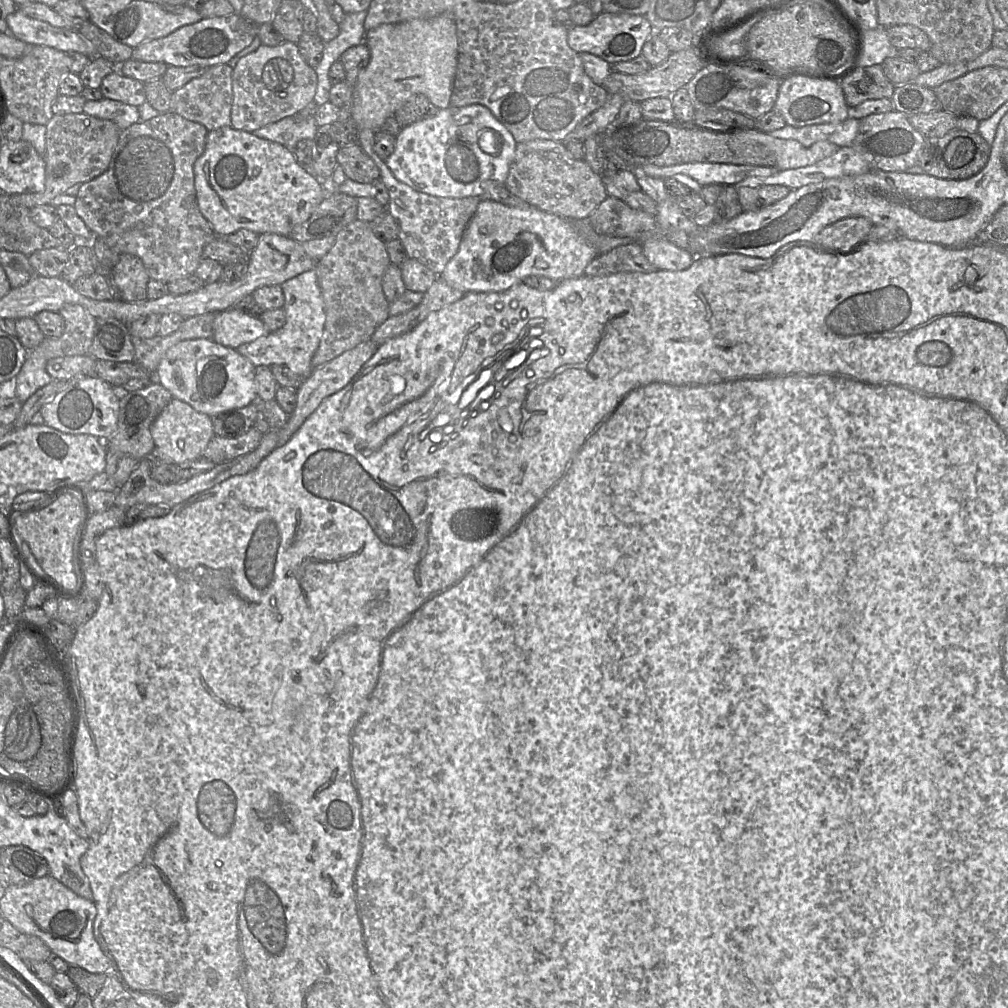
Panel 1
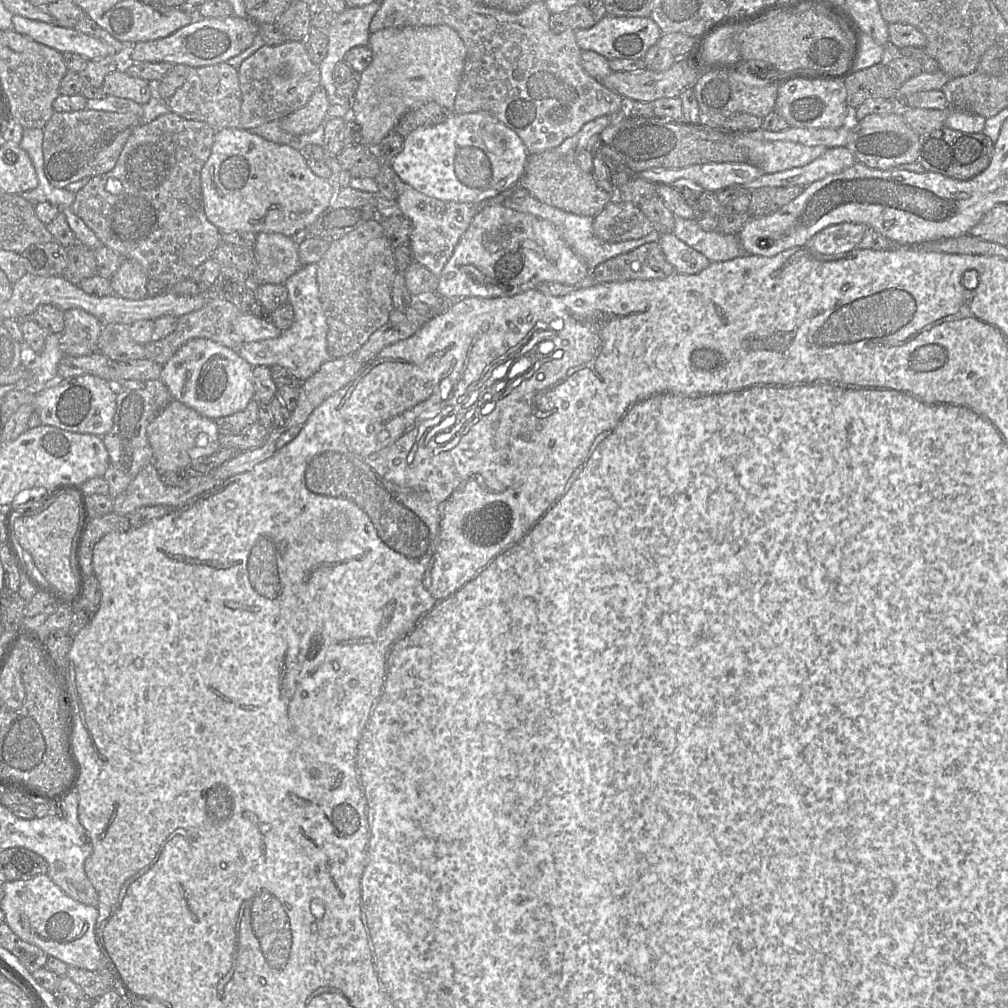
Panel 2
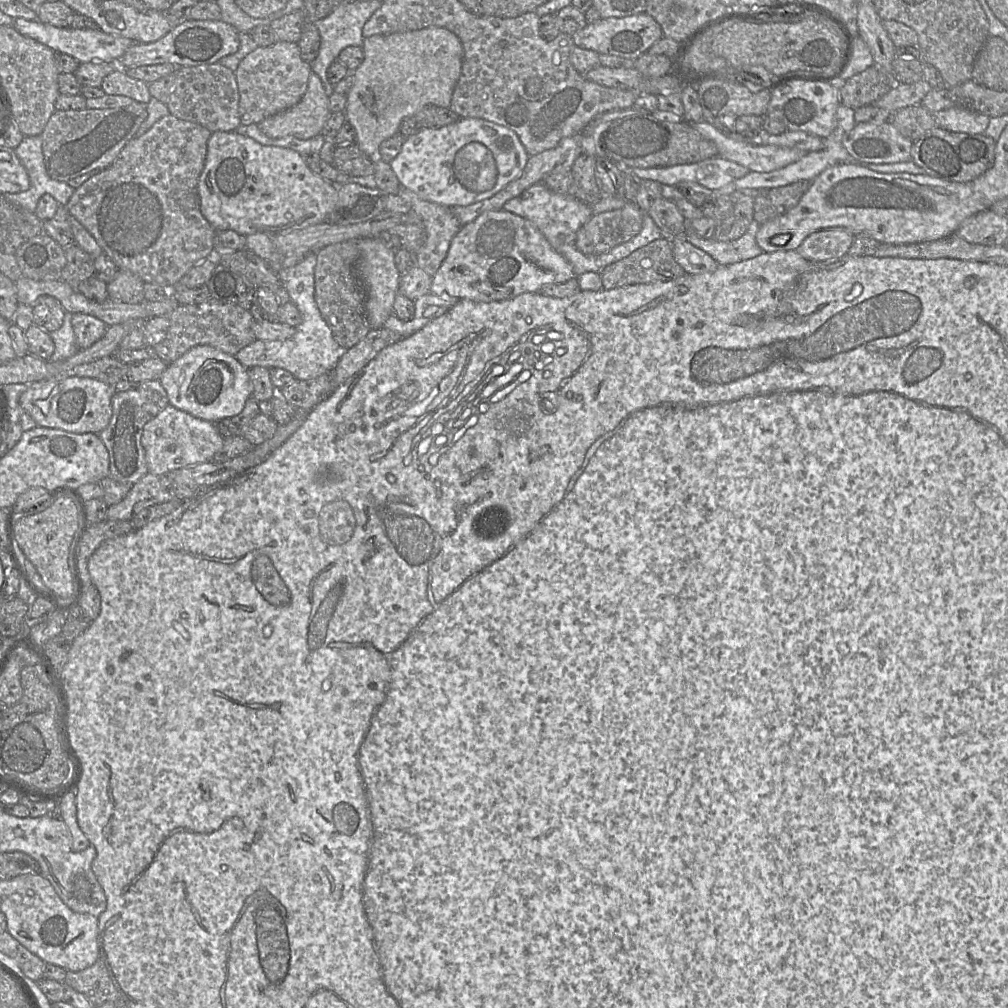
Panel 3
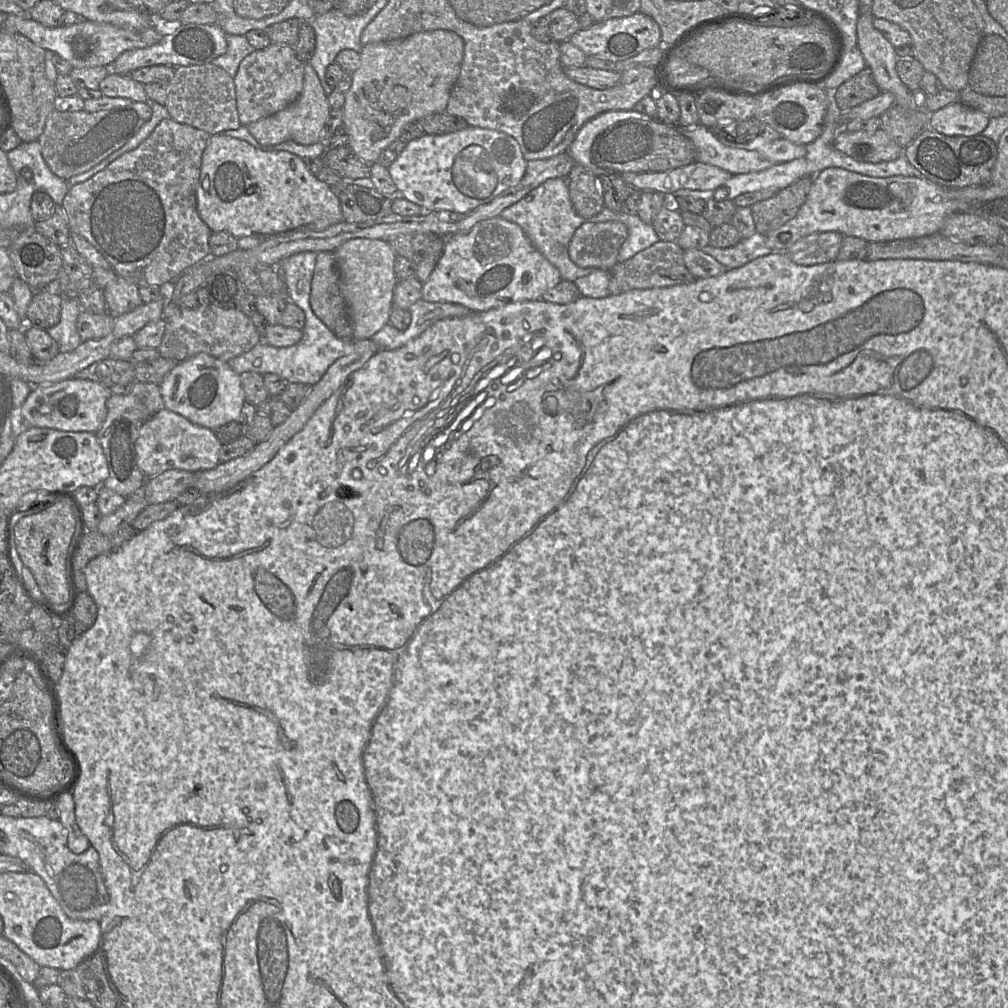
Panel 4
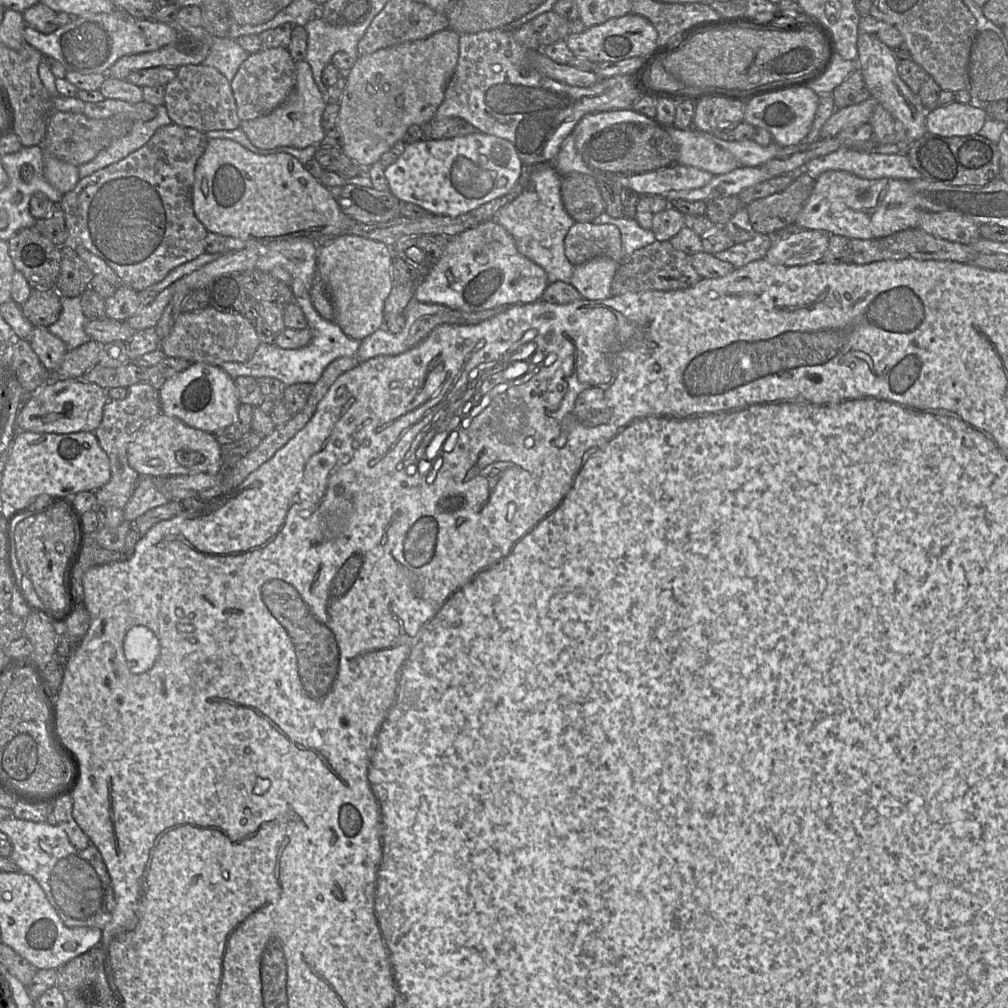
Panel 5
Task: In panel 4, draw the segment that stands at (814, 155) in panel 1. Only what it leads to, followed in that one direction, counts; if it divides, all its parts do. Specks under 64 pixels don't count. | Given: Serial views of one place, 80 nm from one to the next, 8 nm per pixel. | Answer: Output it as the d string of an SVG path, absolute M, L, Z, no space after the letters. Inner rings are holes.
M700 123L675 130L681 130L693 142L696 148L695 161L717 166L732 175L761 171L774 165L755 150L725 145L718 135Z

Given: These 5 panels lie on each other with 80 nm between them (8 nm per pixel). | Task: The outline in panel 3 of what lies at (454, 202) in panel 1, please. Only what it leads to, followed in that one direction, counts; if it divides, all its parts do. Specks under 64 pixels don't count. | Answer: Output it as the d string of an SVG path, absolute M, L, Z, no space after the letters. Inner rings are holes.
M400 187L398 195L411 205L411 211L422 221L425 243L416 253L417 266L433 277L462 225L453 215L451 207L423 200L405 187Z

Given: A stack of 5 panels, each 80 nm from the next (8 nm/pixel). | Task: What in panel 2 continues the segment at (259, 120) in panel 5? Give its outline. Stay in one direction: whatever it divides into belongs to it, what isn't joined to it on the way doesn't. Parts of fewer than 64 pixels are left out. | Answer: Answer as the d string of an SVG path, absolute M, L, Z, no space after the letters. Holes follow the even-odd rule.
M319 85L303 107L279 120L280 127L293 135L312 132L328 118L328 108L327 92L322 85Z

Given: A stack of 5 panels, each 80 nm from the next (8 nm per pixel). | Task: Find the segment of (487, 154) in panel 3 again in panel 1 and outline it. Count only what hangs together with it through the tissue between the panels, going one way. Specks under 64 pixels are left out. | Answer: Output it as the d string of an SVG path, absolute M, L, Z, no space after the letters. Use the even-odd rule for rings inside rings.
M471 104L463 107L449 106L440 109L434 116L414 122L404 127L396 137L396 146L394 152L385 160L393 175L401 182L409 185L411 188L438 197L447 198L466 198L469 196L478 196L485 194L491 188L506 187L506 180L509 175L510 167L515 161L517 141L512 133L493 115L493 113L484 105Z

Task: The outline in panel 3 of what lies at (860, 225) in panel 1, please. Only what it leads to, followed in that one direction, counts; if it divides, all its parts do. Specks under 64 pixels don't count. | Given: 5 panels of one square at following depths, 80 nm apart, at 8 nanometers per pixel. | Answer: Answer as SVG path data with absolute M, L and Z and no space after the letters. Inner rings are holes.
M825 228L810 234L796 251L810 261L837 260L847 254L854 238L845 228Z

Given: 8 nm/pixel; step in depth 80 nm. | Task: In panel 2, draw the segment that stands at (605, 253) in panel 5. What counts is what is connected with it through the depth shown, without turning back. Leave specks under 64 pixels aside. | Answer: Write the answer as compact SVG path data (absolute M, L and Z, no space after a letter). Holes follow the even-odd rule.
M616 197L594 216L593 233L607 243L638 239L655 230L638 205Z

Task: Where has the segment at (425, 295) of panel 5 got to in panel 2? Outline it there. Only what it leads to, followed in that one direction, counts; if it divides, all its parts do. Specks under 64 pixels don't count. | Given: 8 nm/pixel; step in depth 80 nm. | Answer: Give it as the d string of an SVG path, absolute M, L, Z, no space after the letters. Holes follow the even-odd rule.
M499 205L482 207L461 236L439 276L437 294L453 304L467 297L514 296L542 282L577 285L591 273L548 220Z

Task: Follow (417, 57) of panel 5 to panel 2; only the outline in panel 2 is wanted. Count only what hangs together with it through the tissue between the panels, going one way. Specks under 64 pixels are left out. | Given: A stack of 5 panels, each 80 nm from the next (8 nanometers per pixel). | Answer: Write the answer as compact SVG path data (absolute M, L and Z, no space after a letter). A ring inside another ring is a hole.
M448 25L408 26L385 28L370 34L369 43L373 57L371 63L359 77L358 88L351 100L350 116L361 127L361 143L375 147L391 131L399 119L413 106L426 102L437 102L453 109L462 79L466 59L466 47L459 34Z

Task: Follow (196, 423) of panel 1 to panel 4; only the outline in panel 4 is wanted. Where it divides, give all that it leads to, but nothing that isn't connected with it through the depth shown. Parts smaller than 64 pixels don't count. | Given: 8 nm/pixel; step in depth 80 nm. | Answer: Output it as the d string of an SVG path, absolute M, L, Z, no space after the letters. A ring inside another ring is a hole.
M166 408L157 412L140 428L135 441L137 465L146 478L171 470L198 472L215 468L219 462L222 443L213 430L192 423L184 416Z

